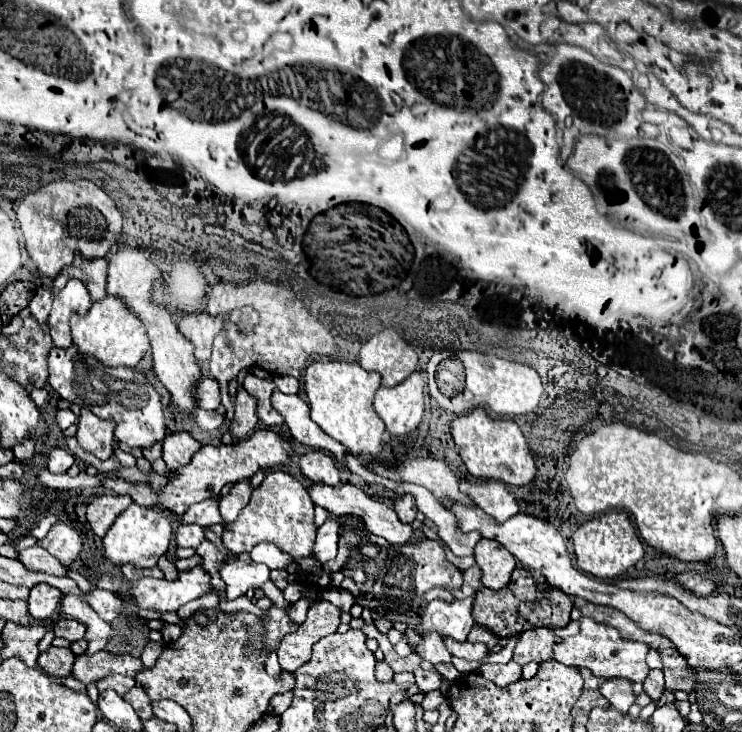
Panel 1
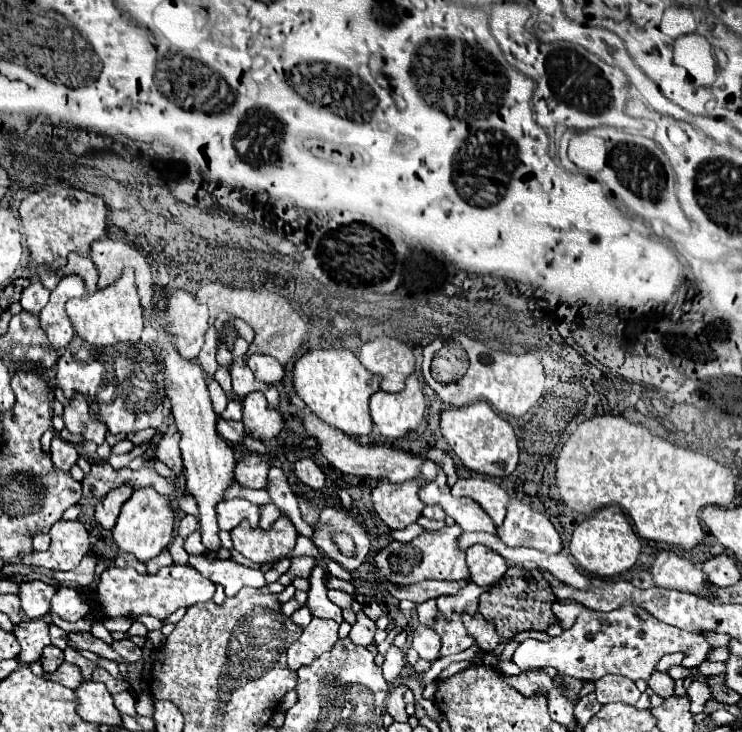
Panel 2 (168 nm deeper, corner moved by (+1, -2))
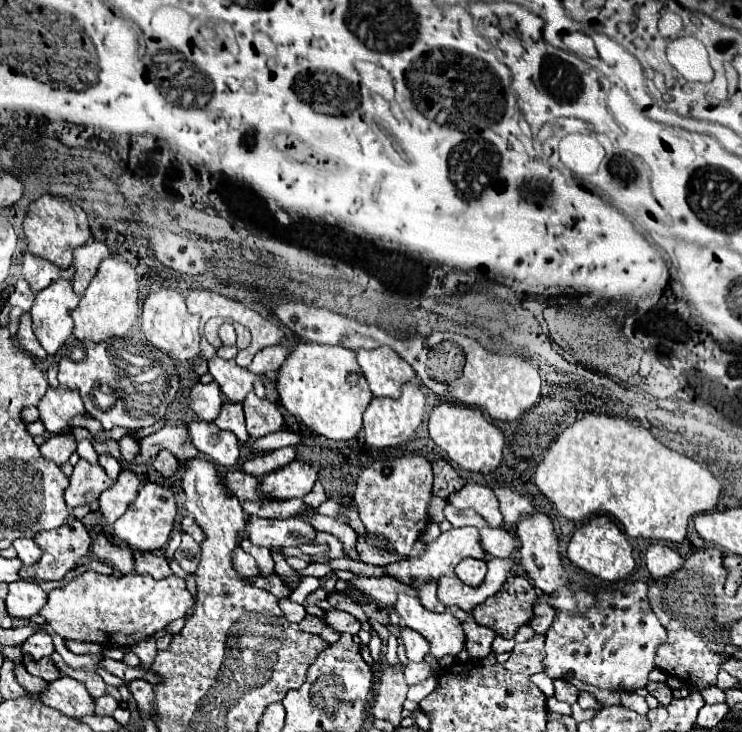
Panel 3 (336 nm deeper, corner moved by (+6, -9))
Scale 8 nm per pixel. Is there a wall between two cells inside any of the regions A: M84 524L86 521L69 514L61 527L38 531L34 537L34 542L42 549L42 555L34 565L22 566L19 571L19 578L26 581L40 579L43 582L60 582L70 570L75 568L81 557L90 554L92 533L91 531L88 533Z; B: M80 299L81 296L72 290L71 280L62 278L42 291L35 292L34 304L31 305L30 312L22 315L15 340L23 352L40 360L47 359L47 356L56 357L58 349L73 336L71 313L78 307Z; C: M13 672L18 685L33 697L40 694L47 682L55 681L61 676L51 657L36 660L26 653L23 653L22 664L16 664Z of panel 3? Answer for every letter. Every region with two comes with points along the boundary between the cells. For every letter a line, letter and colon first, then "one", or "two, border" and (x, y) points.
A: one
B: two, border (29, 312), (33, 333), (47, 355)
C: two, border (23, 663), (23, 666), (31, 674), (46, 682)

